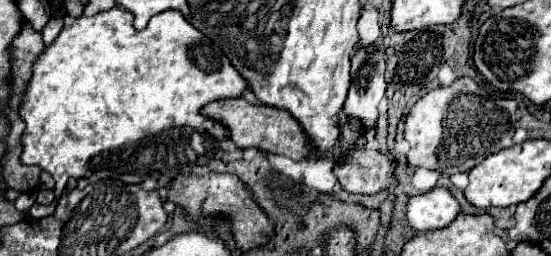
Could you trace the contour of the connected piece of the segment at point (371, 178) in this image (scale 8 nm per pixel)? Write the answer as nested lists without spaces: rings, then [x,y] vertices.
[[[352,149],[346,163],[334,165],[334,175],[338,177],[342,189],[350,193],[372,195],[380,191],[392,191],[398,185],[394,175],[396,161],[388,159],[376,149]]]

